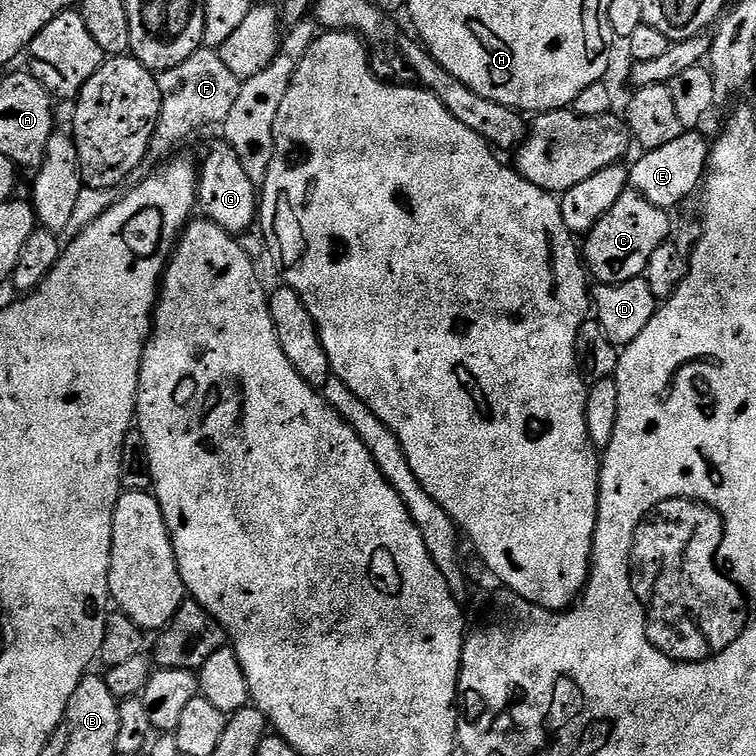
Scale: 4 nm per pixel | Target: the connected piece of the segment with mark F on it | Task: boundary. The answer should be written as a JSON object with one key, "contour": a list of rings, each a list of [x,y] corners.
{"contour":[[[202,46],[195,51],[185,62],[178,66],[168,68],[164,72],[157,73],[159,94],[163,98],[158,122],[152,135],[147,154],[142,162],[129,176],[131,183],[137,184],[146,179],[153,169],[162,164],[170,153],[184,138],[204,126],[223,125],[223,122],[235,99],[238,98],[238,90],[241,81],[226,67],[219,51]]]}

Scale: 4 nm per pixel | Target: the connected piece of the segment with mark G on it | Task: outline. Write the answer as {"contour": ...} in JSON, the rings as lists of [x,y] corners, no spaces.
{"contour":[[[222,138],[208,148],[204,161],[198,164],[198,183],[196,186],[196,202],[203,219],[217,224],[222,230],[233,234],[241,234],[258,220],[258,185],[250,182],[246,170],[242,170],[242,162],[238,154]]]}

